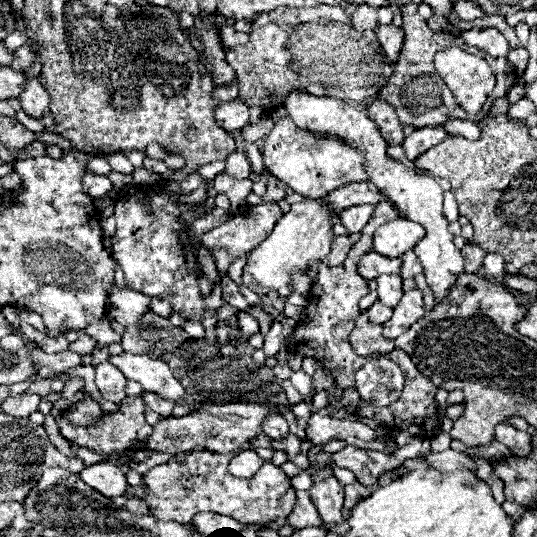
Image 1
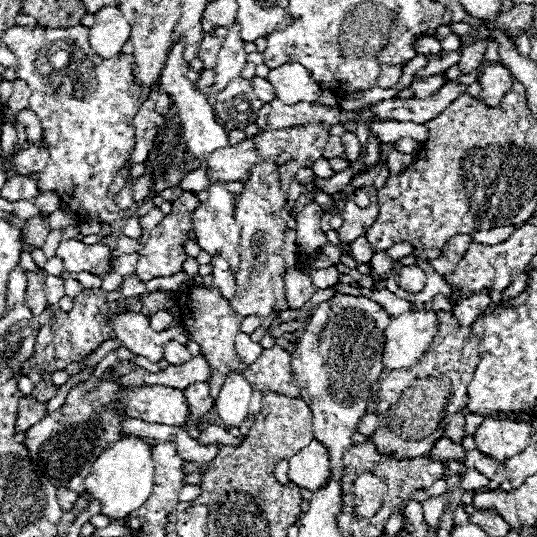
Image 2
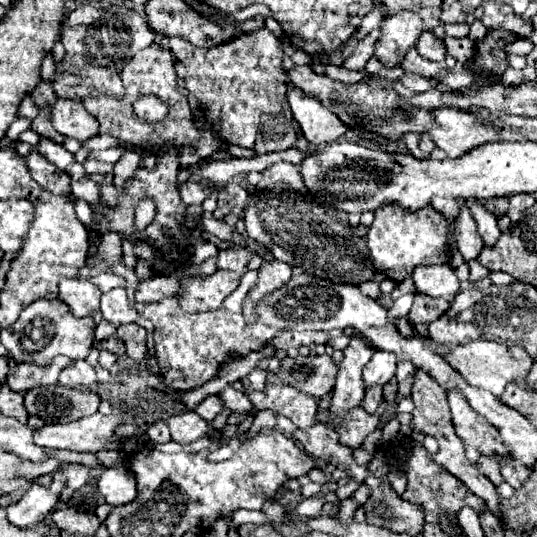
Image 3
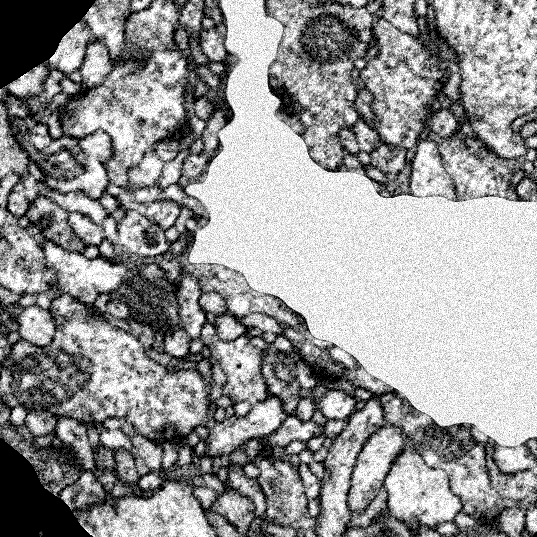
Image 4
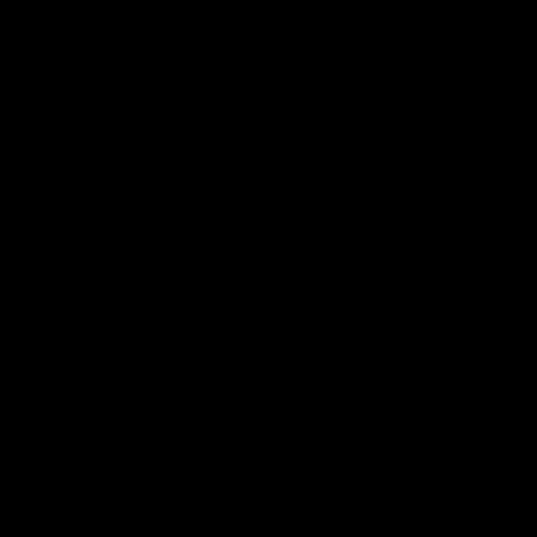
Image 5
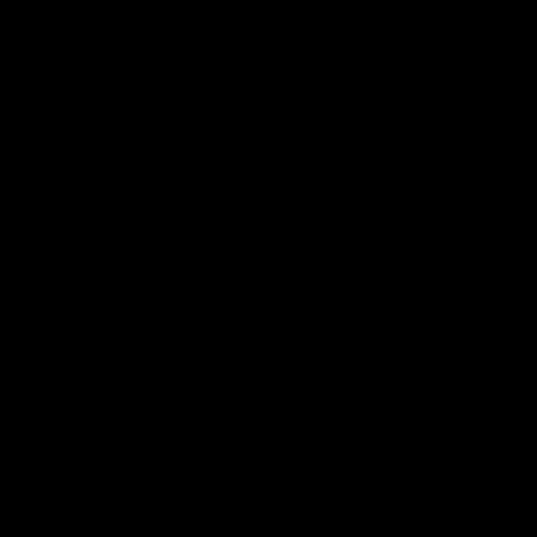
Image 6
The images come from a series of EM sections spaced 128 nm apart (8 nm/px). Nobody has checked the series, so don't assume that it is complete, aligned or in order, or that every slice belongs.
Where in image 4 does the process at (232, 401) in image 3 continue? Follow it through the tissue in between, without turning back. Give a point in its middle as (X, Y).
(194, 318)

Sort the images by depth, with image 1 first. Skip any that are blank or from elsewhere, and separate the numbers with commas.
1, 2, 4, 3

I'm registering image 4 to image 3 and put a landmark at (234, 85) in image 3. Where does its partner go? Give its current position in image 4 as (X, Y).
(394, 97)

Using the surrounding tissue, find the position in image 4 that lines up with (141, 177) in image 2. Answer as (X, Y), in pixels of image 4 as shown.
(172, 355)

